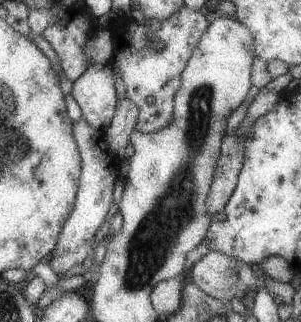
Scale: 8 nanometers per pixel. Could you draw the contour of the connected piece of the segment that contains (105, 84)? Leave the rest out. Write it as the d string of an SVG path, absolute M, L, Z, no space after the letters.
M108 61L87 66L72 81L71 95L81 111L81 122L96 129L102 136L109 125L116 104L114 73Z

